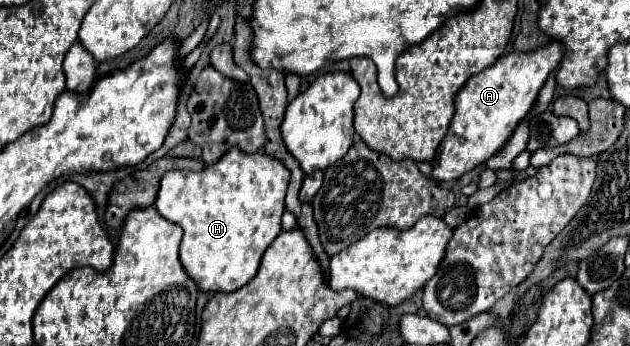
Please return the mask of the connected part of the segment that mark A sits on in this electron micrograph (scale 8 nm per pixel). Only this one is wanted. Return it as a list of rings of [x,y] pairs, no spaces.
[[[553,41],[551,45],[531,53],[511,51],[501,55],[491,67],[471,77],[455,95],[455,115],[445,139],[439,145],[439,155],[435,159],[437,169],[431,171],[431,179],[439,183],[455,181],[495,155],[509,141],[519,121],[531,111],[539,89],[543,87],[547,75],[559,65],[561,57],[561,45]]]

